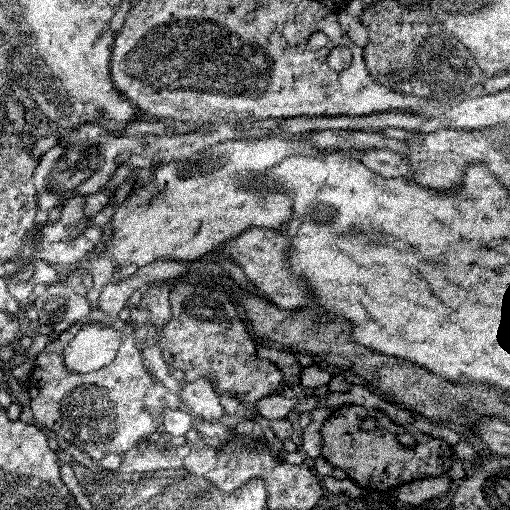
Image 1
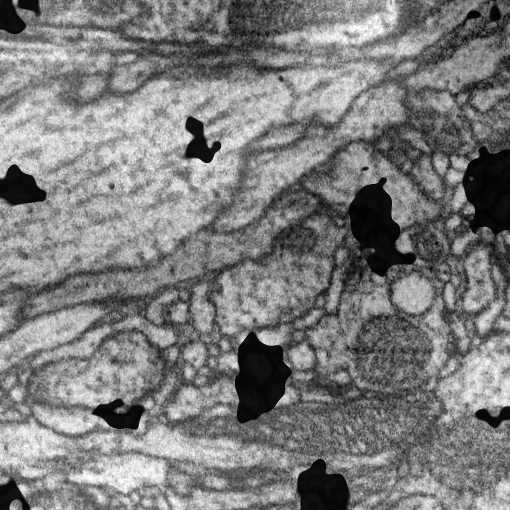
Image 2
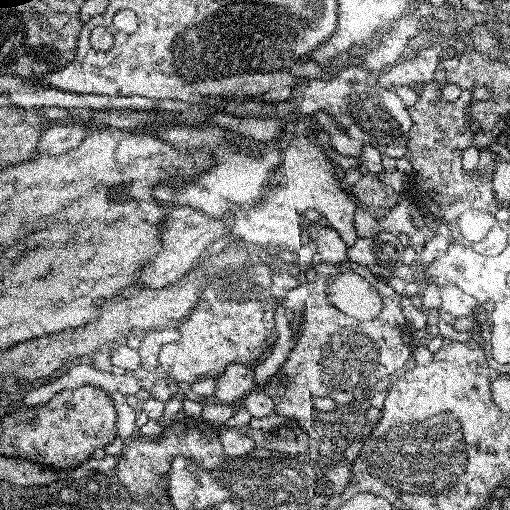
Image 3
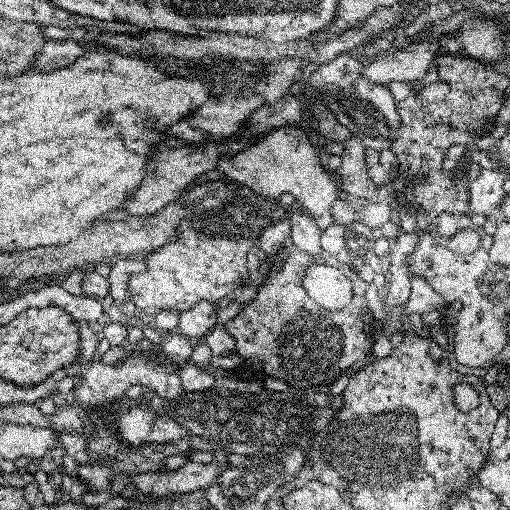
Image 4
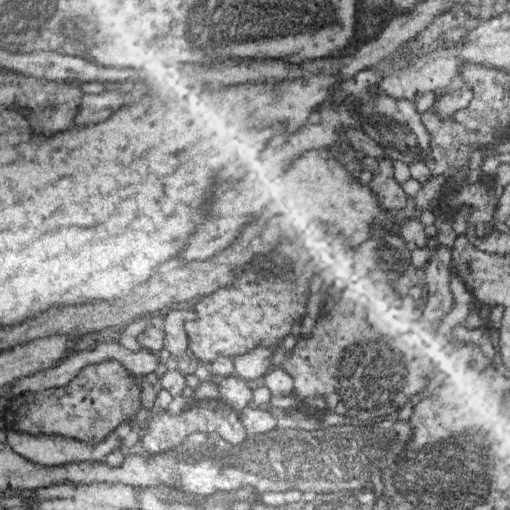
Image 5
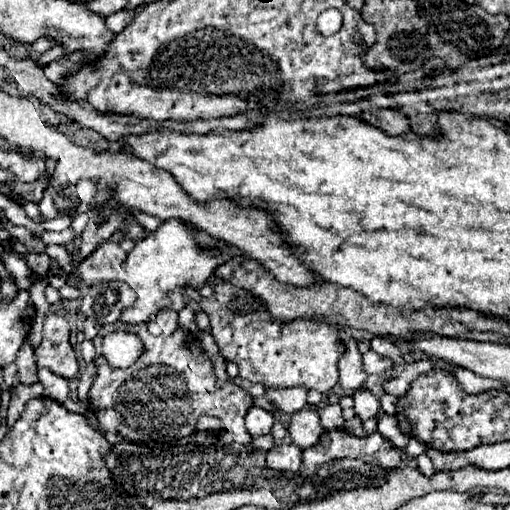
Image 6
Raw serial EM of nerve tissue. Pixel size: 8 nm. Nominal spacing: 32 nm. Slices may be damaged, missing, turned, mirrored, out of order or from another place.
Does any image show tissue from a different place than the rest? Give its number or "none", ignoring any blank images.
none

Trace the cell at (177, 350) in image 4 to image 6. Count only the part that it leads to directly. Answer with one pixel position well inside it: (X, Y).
(305, 428)

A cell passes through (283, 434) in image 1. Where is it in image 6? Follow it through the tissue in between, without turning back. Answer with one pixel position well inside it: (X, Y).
(366, 406)

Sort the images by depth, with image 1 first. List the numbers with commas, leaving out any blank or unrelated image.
1, 3, 4, 5, 2, 6

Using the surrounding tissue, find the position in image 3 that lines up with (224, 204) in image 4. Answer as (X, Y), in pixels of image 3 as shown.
(247, 266)

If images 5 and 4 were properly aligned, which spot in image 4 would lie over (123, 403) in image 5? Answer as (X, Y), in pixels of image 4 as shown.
(61, 347)

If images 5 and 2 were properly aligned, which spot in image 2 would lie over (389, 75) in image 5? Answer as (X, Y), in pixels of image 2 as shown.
(429, 66)

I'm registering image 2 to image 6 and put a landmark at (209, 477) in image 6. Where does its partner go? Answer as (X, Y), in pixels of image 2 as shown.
(344, 432)

